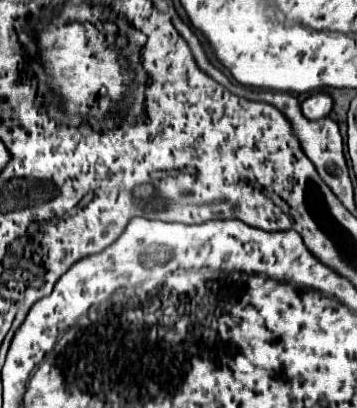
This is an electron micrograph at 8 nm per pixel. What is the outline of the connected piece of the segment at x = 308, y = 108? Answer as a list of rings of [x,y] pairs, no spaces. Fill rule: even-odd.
[[[313,94],[301,104],[301,112],[307,120],[321,120],[331,112],[331,98],[327,94]]]

